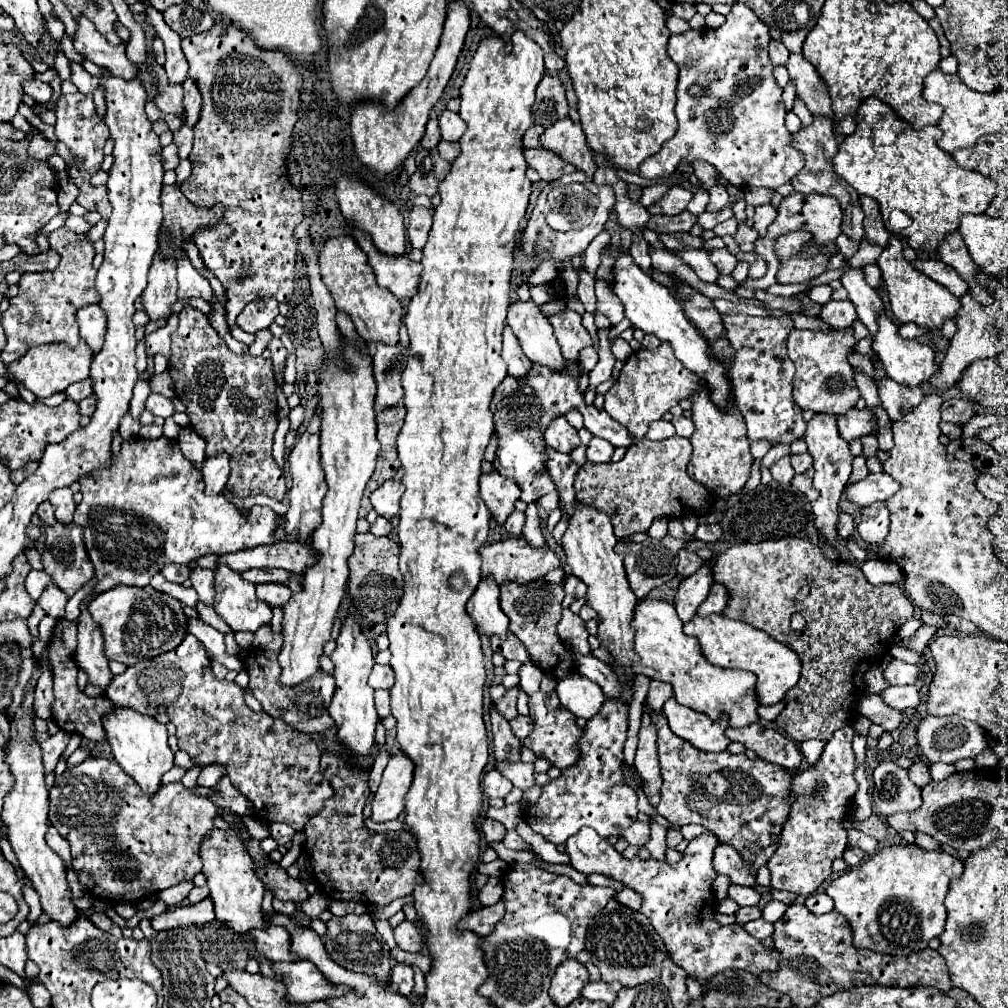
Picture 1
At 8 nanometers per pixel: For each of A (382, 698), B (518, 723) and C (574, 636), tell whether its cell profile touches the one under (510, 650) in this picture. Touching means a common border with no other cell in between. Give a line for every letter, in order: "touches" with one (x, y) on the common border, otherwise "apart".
A: apart
B: apart
C: apart

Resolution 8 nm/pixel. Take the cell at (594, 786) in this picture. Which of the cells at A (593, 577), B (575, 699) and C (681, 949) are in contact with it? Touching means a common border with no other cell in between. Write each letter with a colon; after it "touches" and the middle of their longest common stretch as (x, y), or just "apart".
A: touches (621, 701)
B: touches (598, 711)
C: touches (587, 827)

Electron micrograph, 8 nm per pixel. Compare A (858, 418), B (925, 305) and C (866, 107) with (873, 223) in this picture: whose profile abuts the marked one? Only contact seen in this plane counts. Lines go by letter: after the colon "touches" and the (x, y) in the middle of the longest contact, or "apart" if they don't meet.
A: apart
B: touches (888, 242)
C: touches (879, 211)

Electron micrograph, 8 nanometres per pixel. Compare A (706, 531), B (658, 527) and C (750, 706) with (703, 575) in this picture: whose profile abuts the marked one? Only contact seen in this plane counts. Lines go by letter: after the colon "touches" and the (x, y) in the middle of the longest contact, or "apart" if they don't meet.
A: apart
B: apart
C: touches (677, 613)

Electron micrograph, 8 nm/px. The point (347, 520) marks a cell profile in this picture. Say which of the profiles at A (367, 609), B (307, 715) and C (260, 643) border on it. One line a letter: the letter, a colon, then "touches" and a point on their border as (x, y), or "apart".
A: touches (348, 559)
B: touches (280, 673)
C: touches (283, 641)

